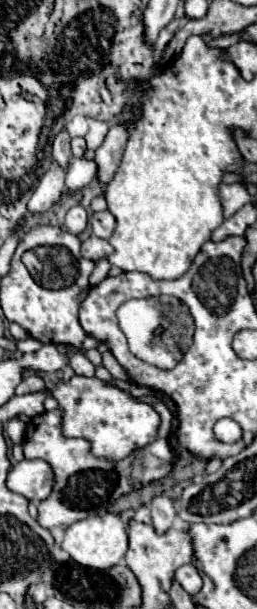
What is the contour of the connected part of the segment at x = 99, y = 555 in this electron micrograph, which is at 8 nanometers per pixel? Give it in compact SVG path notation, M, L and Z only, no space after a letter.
M106 513L102 517L100 515L94 515L90 519L76 521L76 523L72 523L66 529L62 549L68 551L70 557L76 563L84 565L84 567L92 567L92 569L108 569L108 567L114 567L124 557L124 553L128 549L126 525L114 513Z

